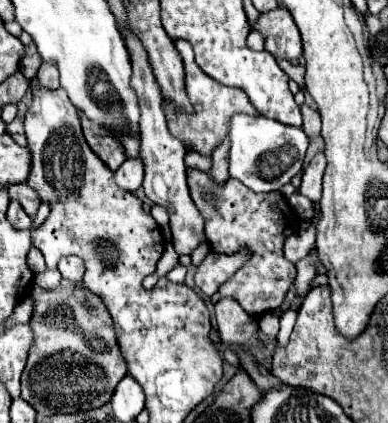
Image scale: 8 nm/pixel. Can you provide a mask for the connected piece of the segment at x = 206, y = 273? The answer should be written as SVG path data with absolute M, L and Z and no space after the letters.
M246 251L234 253L234 255L206 255L202 265L196 269L194 281L200 287L202 293L206 295L214 295L218 291L218 287L228 281L246 261L250 255L246 255Z

